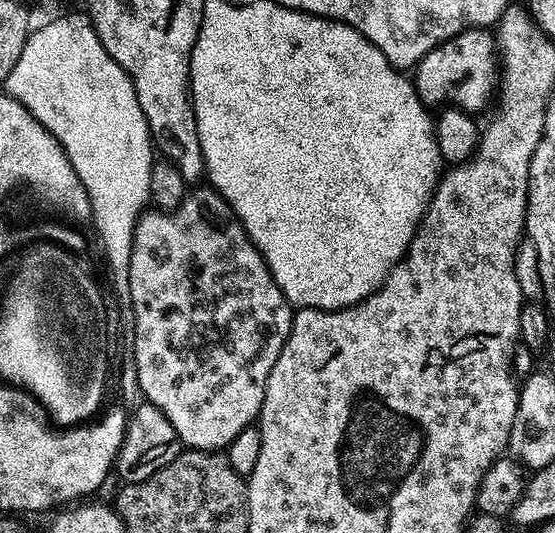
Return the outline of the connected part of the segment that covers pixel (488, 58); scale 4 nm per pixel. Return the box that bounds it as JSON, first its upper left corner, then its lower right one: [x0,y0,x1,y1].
[413,27,501,111]

